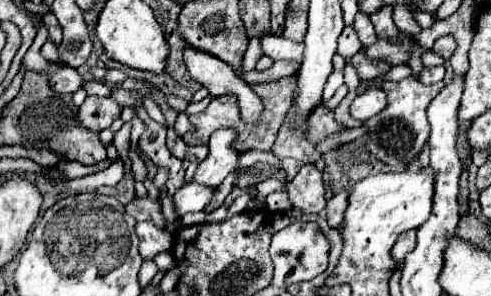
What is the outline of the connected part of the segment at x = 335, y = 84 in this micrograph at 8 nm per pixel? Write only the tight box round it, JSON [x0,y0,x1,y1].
[324,72,344,100]

